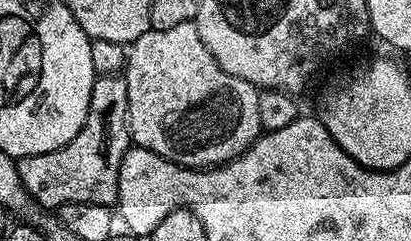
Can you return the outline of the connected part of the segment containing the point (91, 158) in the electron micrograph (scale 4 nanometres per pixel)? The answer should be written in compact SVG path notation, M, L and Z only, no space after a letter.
M122 74L100 75L93 85L85 125L61 149L53 153L26 155L18 160L19 176L25 189L45 209L57 209L66 203L88 203L111 207L119 202L119 170L127 148L132 146L127 128L129 89Z

